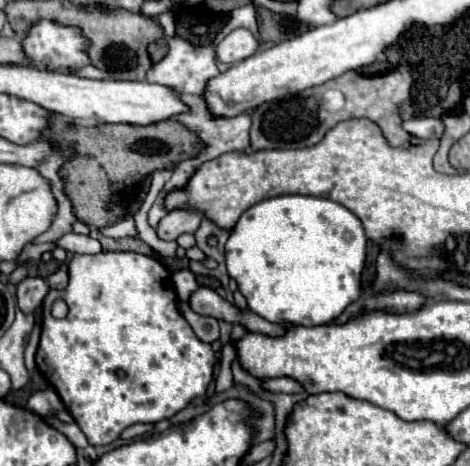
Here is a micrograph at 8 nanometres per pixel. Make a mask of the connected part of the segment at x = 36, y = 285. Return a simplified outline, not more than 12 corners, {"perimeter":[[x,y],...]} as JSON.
{"perimeter":[[43,278],[17,284],[17,306],[35,312],[49,286]]}

